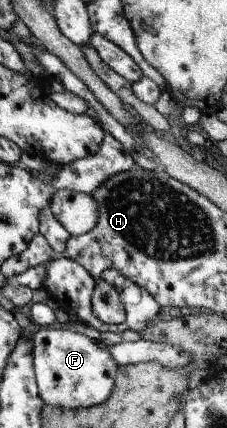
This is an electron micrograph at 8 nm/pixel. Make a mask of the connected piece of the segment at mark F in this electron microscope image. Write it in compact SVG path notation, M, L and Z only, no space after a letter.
M40 329L33 333L33 372L37 385L37 394L44 404L61 410L89 408L104 402L110 395L114 374L117 370L115 359L108 353L108 347L86 335L67 329Z

